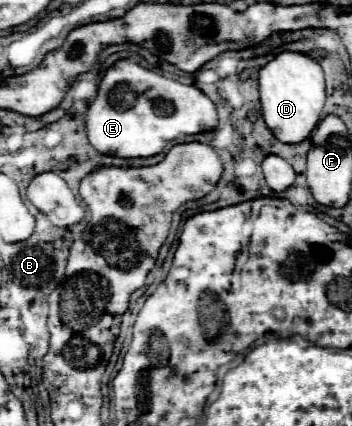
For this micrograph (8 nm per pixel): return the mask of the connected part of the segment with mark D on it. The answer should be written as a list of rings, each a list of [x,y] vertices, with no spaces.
[[[283,51],[273,61],[269,61],[259,73],[259,93],[261,93],[261,113],[269,131],[281,143],[301,143],[305,141],[321,119],[321,109],[325,105],[325,79],[319,63],[303,53]]]

